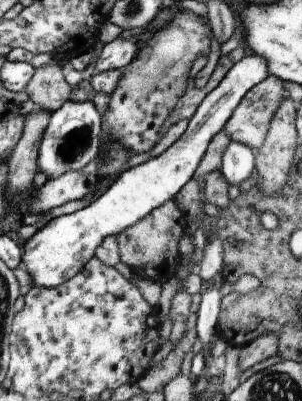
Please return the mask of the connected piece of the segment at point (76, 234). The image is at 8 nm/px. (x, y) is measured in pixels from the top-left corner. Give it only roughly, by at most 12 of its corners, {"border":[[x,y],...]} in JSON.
{"border":[[247,51],[166,151],[28,239],[32,285],[71,279],[109,236],[175,198],[244,93],[267,77]]}

